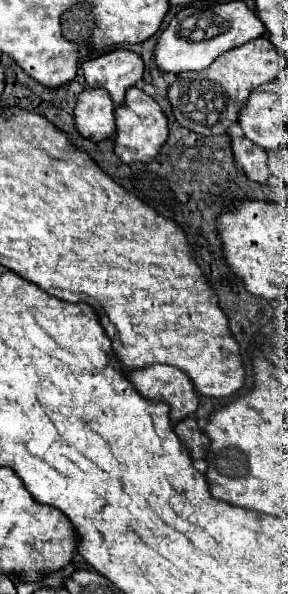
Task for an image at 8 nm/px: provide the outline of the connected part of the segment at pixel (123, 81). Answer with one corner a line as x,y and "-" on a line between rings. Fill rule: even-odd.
116,48
108,54
86,60
82,64
82,70
86,82
92,88
108,90
114,106
120,106
124,102
126,90
138,80
142,80
144,62
138,54
124,48

